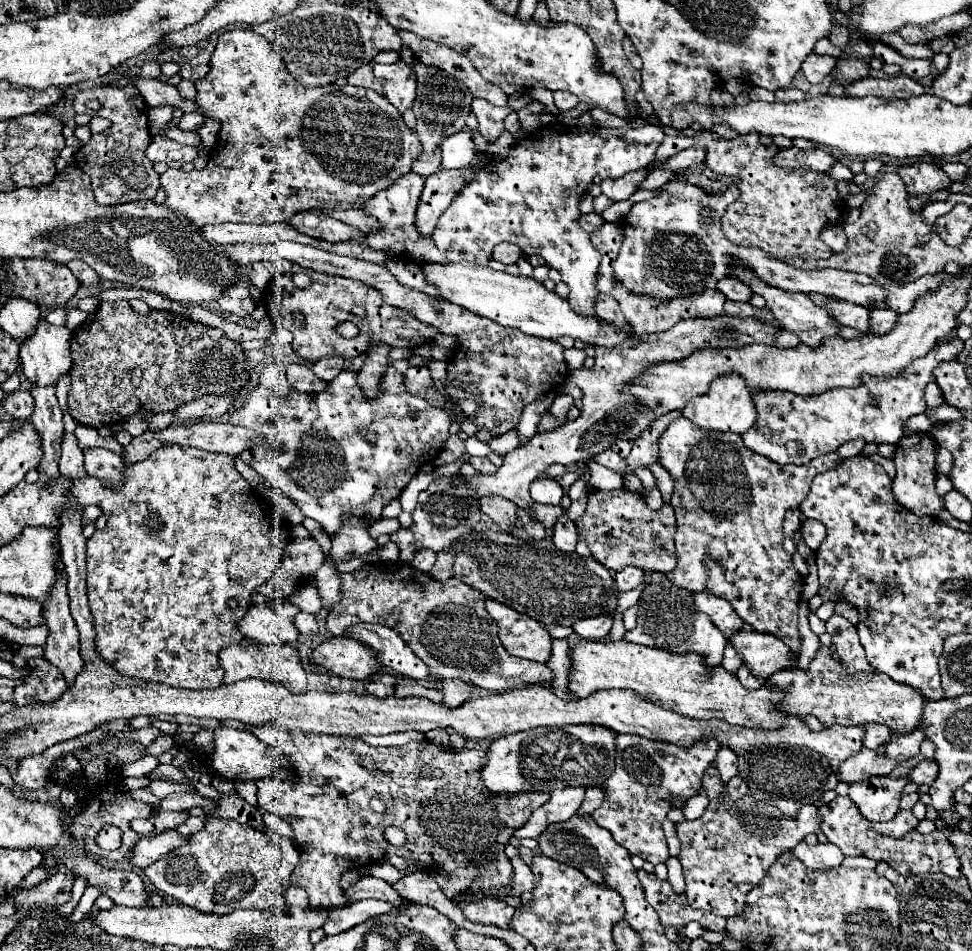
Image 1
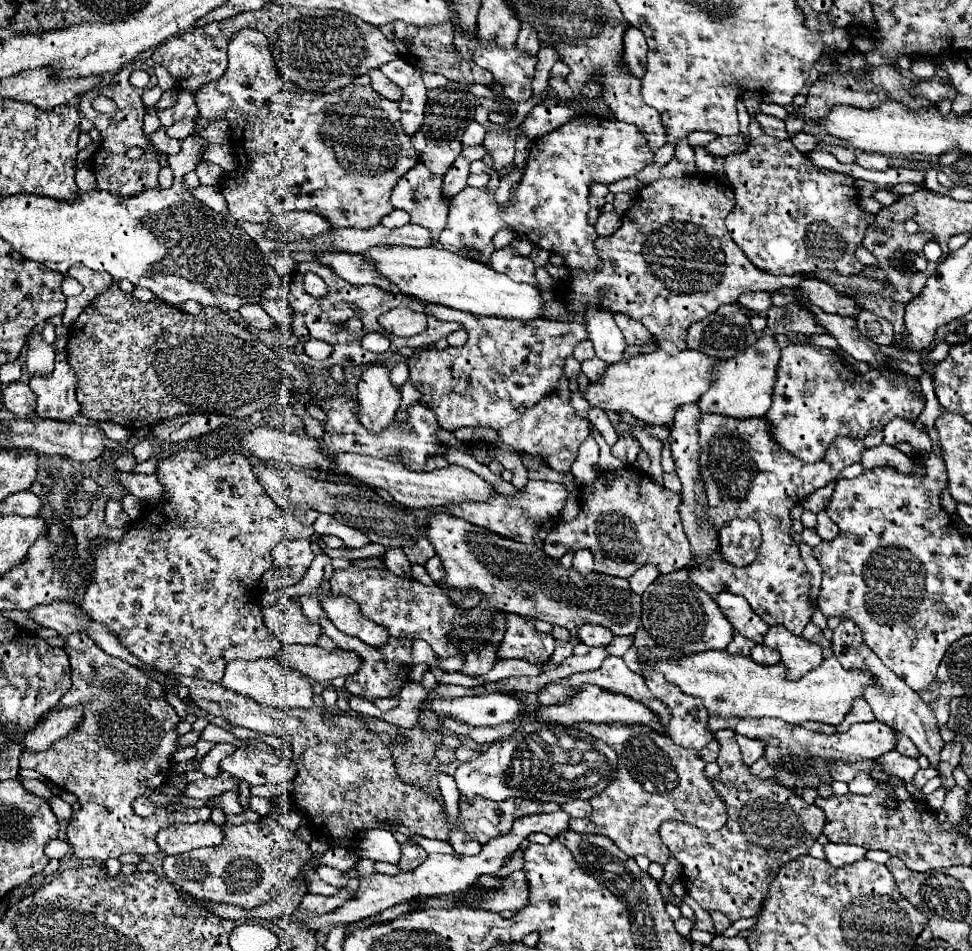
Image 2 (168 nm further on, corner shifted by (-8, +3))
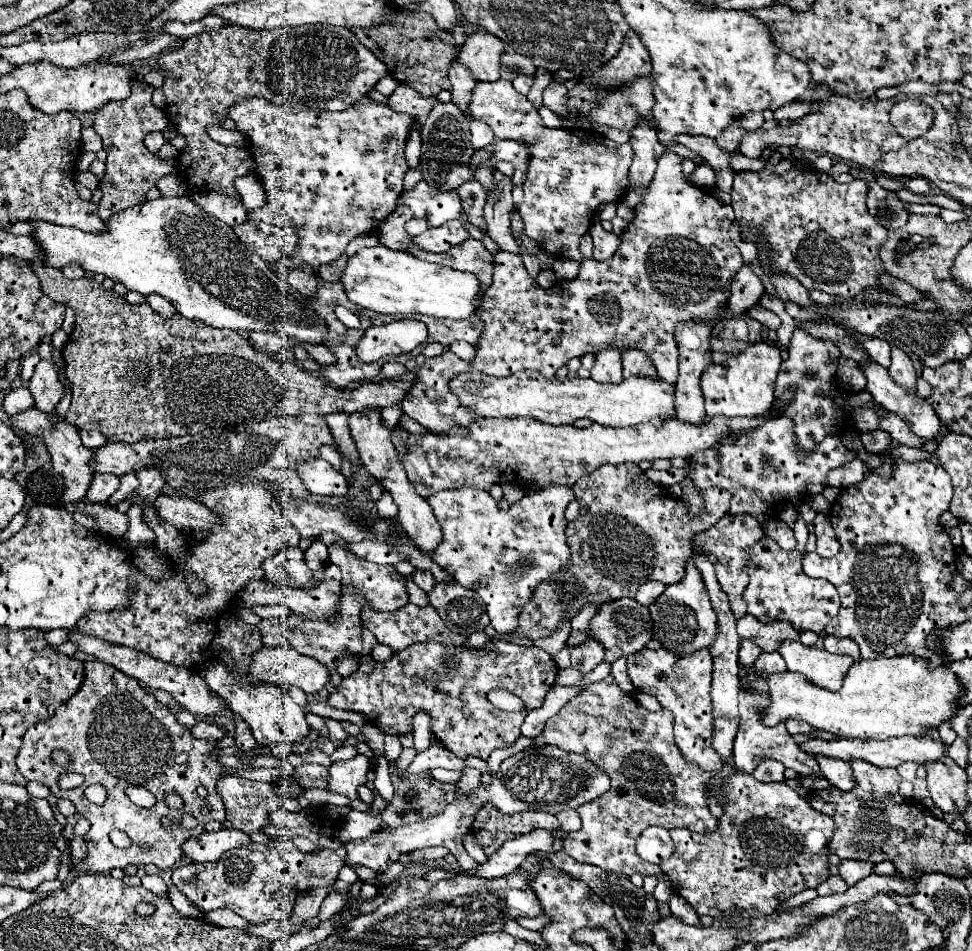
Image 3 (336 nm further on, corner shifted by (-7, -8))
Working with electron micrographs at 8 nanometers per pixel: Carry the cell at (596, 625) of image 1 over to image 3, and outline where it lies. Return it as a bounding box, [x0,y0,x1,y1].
[570,639,604,673]

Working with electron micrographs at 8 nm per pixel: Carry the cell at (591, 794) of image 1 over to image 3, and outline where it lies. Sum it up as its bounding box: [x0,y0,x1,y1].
[556,811,580,833]

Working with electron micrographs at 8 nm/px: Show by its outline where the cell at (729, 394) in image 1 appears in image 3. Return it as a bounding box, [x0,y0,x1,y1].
[700,341,780,417]

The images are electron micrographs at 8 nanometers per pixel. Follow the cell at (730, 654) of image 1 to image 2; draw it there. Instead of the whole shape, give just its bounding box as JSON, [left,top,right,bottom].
[727,634,755,656]

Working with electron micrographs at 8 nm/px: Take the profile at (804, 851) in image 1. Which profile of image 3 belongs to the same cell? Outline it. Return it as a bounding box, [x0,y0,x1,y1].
[840,861,872,887]

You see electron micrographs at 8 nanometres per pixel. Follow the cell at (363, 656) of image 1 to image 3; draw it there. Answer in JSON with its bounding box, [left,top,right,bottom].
[250,647,330,693]

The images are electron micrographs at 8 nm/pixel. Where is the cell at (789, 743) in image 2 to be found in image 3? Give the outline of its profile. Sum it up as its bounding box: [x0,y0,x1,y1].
[802,737,946,767]

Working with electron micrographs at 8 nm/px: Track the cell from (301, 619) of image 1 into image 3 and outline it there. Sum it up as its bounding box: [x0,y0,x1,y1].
[336,655,358,677]

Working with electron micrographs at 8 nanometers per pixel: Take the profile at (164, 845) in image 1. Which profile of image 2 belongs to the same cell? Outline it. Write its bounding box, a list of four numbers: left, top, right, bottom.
[157,822,221,854]

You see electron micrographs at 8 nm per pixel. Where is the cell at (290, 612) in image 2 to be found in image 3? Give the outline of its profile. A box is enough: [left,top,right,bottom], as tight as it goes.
[260,543,408,685]

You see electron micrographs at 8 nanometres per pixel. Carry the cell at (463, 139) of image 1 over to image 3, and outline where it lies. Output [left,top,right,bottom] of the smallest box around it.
[470,121,494,149]

